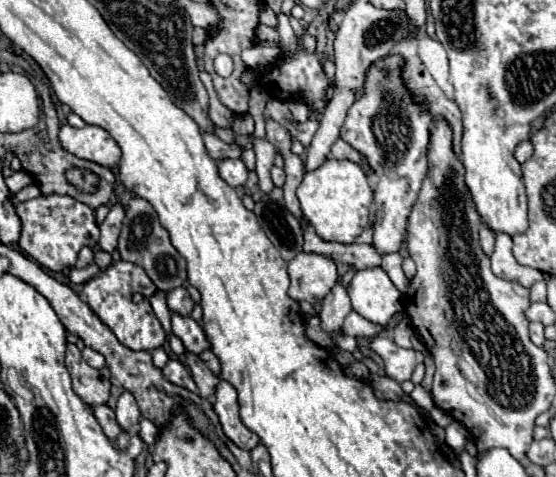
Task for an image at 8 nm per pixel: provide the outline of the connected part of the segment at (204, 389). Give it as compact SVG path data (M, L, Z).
M186 353L186 365L188 365L188 369L190 369L190 373L192 373L192 377L194 377L196 385L198 385L200 397L208 399L210 395L214 395L216 385L220 383L220 377L214 375L214 373L198 359L198 355Z

